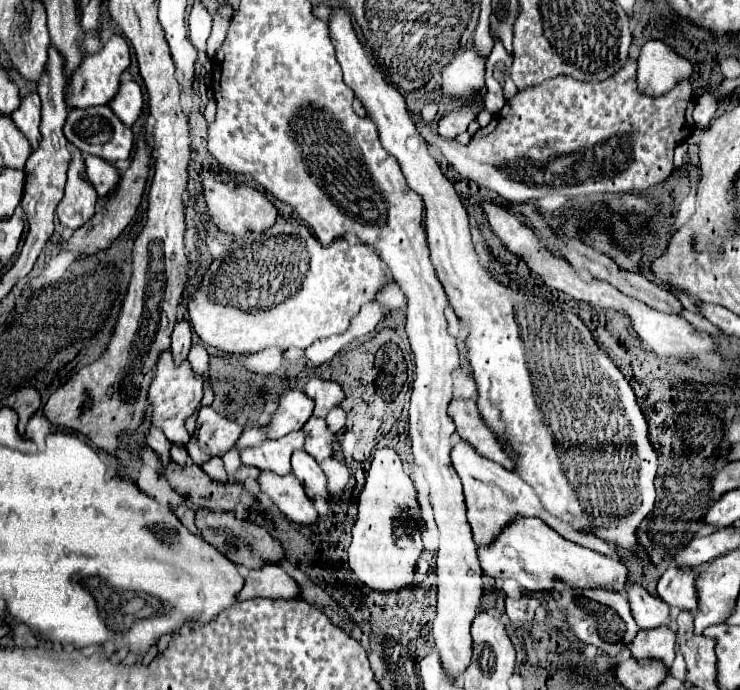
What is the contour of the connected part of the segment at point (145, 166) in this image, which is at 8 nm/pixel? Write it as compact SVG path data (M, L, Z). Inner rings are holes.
M145 131L141 133L139 141L137 141L137 153L133 155L133 161L131 161L131 167L121 175L121 181L119 181L119 187L117 191L107 199L105 203L105 209L103 213L97 213L93 215L91 221L87 221L83 227L79 227L73 237L69 239L69 243L63 243L63 249L69 251L69 249L77 249L81 255L91 255L91 253L97 253L99 249L105 249L109 247L109 243L127 227L127 223L133 219L139 203L141 203L141 197L143 197L143 191L145 191L145 181L147 181L147 171L149 171L149 163L151 163L151 155L147 153L147 143L145 143Z

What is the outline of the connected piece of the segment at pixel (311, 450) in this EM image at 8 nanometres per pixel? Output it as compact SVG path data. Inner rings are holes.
M311 417L307 421L307 425L303 427L303 431L307 433L307 445L305 445L305 451L309 455L313 455L319 463L333 457L335 449L333 449L333 443L337 443L337 435L327 427L325 419L319 419L319 417Z

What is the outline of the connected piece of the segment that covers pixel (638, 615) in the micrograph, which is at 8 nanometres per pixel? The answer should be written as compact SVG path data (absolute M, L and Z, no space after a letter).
M627 581L625 595L629 599L633 619L641 629L669 625L669 619L667 619L669 607L663 601L659 601L659 597L653 597L643 585Z

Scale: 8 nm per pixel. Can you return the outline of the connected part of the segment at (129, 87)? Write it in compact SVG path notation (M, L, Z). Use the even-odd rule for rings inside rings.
M123 81L119 87L119 93L109 103L109 107L115 111L115 115L125 123L133 125L141 113L143 113L143 91L137 81Z

